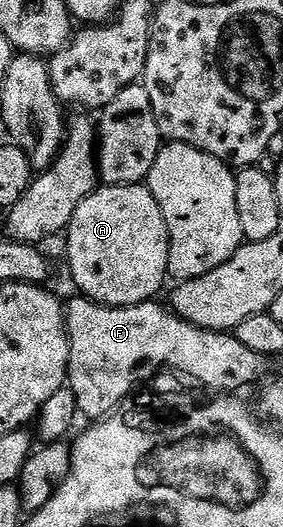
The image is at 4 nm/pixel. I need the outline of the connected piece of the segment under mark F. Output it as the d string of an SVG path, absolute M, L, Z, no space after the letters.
M82 295L65 305L67 314L67 338L71 344L71 358L67 364L67 385L77 399L80 414L87 419L102 419L115 412L124 401L128 400L140 388L142 381L147 381L158 369L176 369L215 391L239 391L254 381L262 382L265 358L257 355L257 351L249 351L240 343L234 332L214 333L208 329L197 327L175 314L174 309L166 304L158 305L152 299L140 305L111 308L99 305Z

